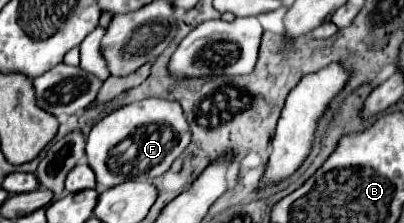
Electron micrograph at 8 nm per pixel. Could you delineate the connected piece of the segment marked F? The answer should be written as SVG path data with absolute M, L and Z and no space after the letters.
M150 97L112 111L92 127L86 141L86 157L96 175L96 189L110 189L140 175L144 179L160 177L190 145L190 139L192 133L178 101Z

